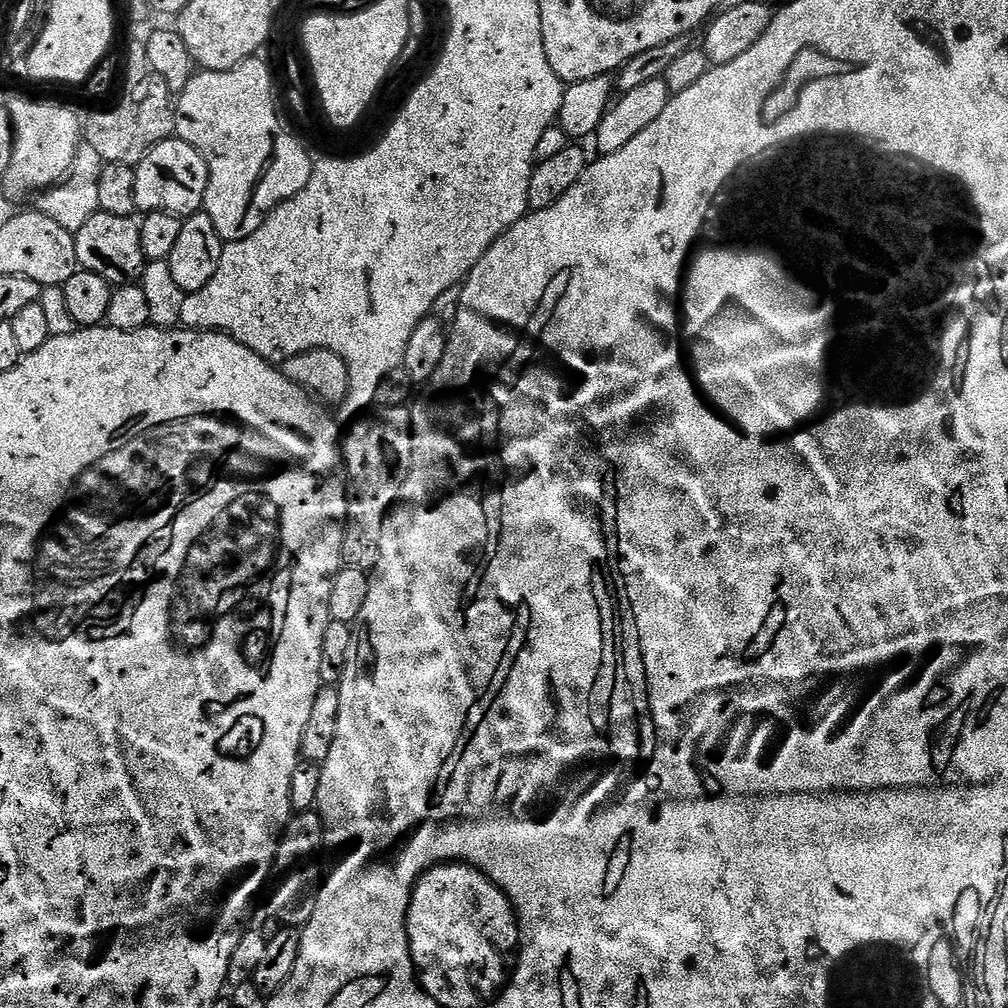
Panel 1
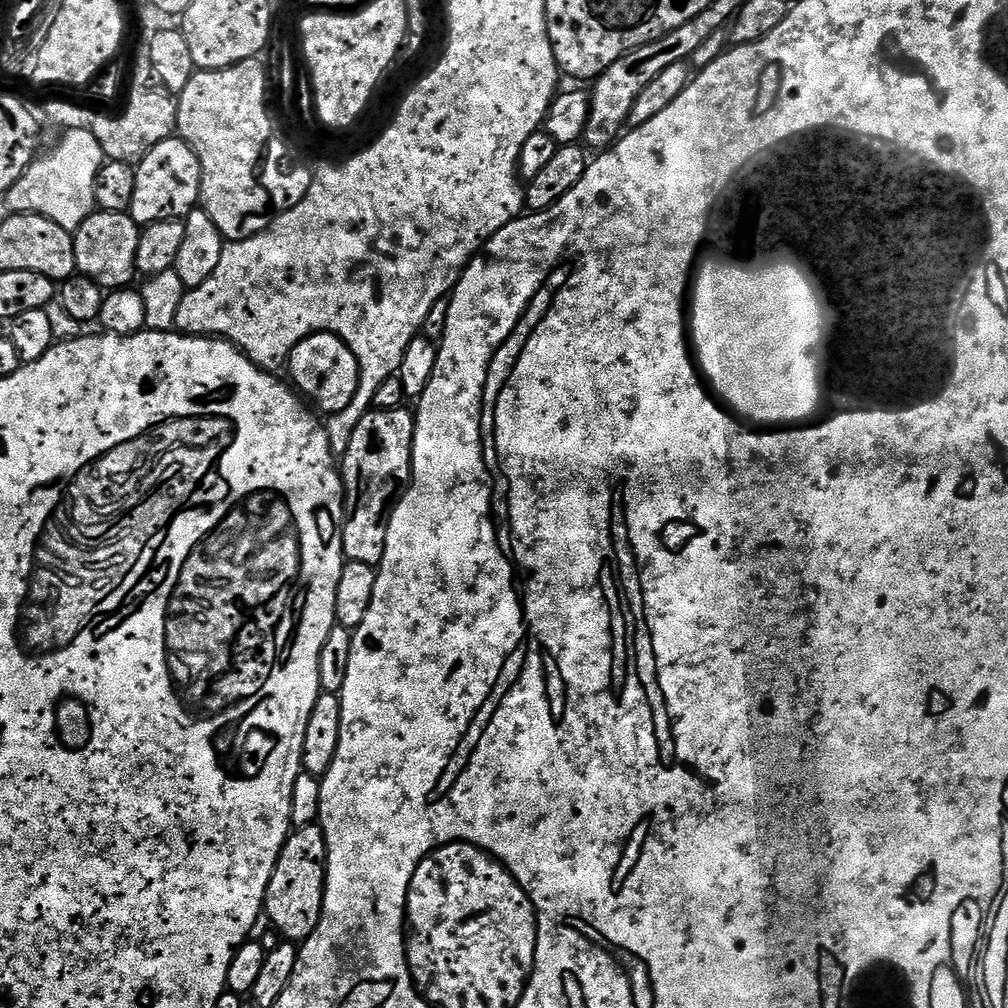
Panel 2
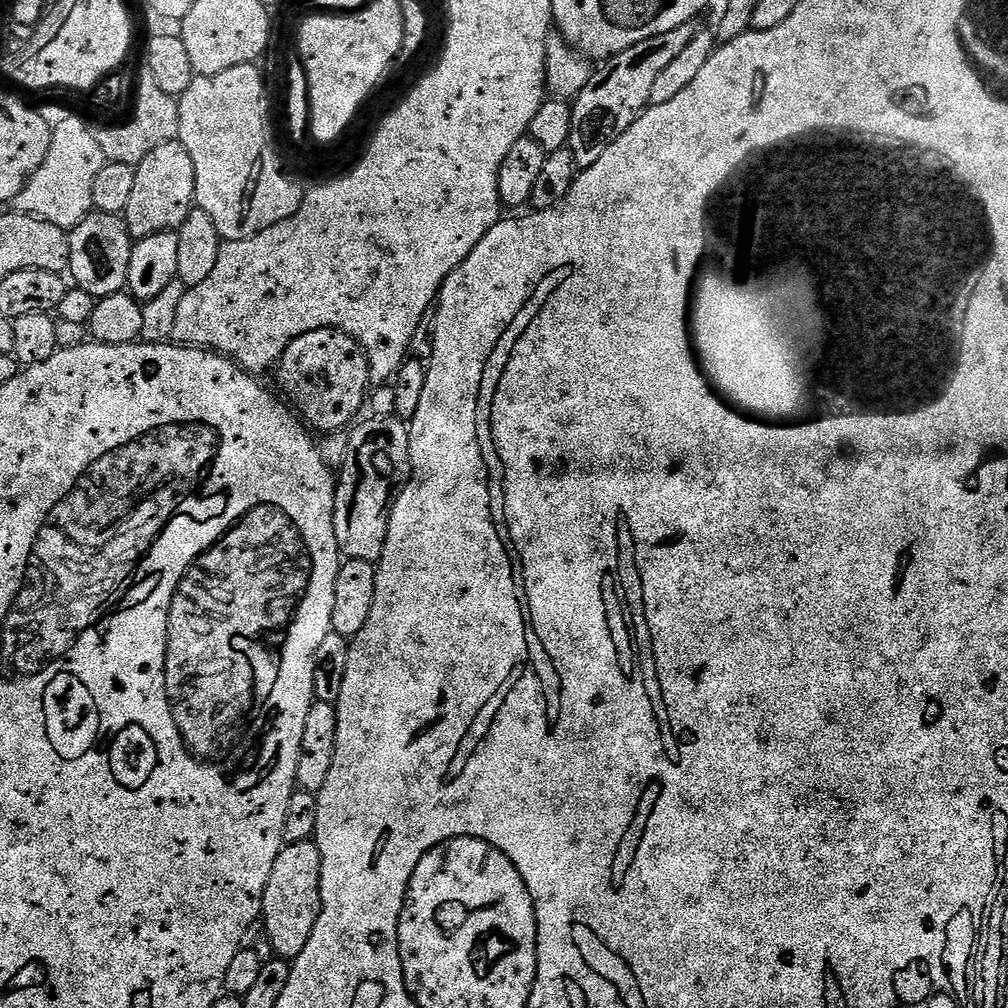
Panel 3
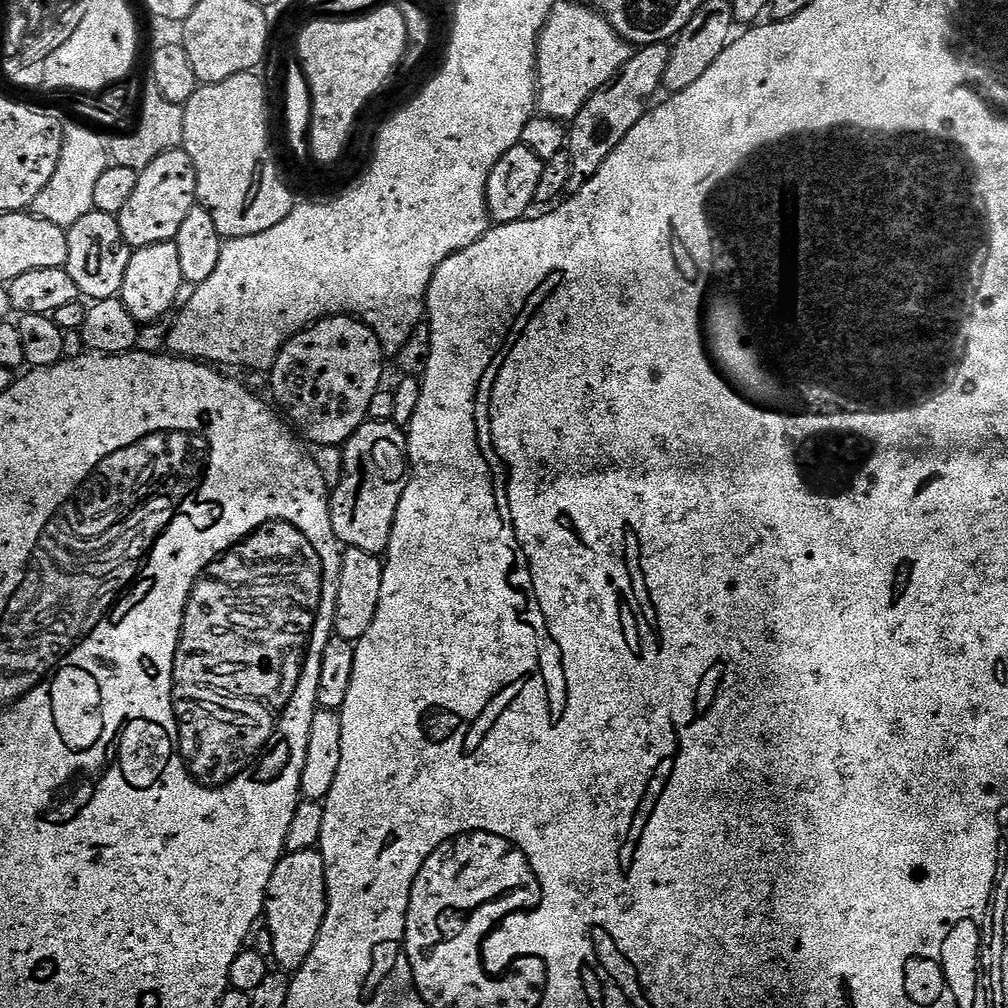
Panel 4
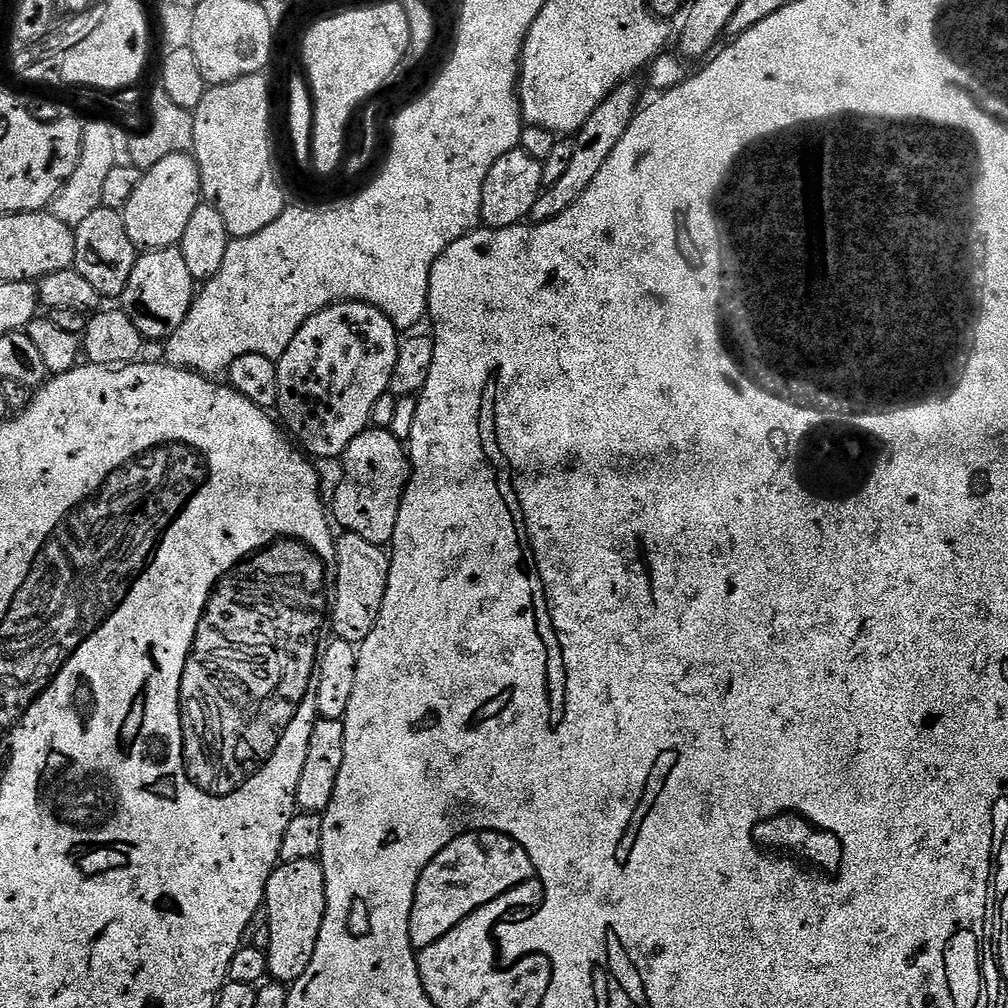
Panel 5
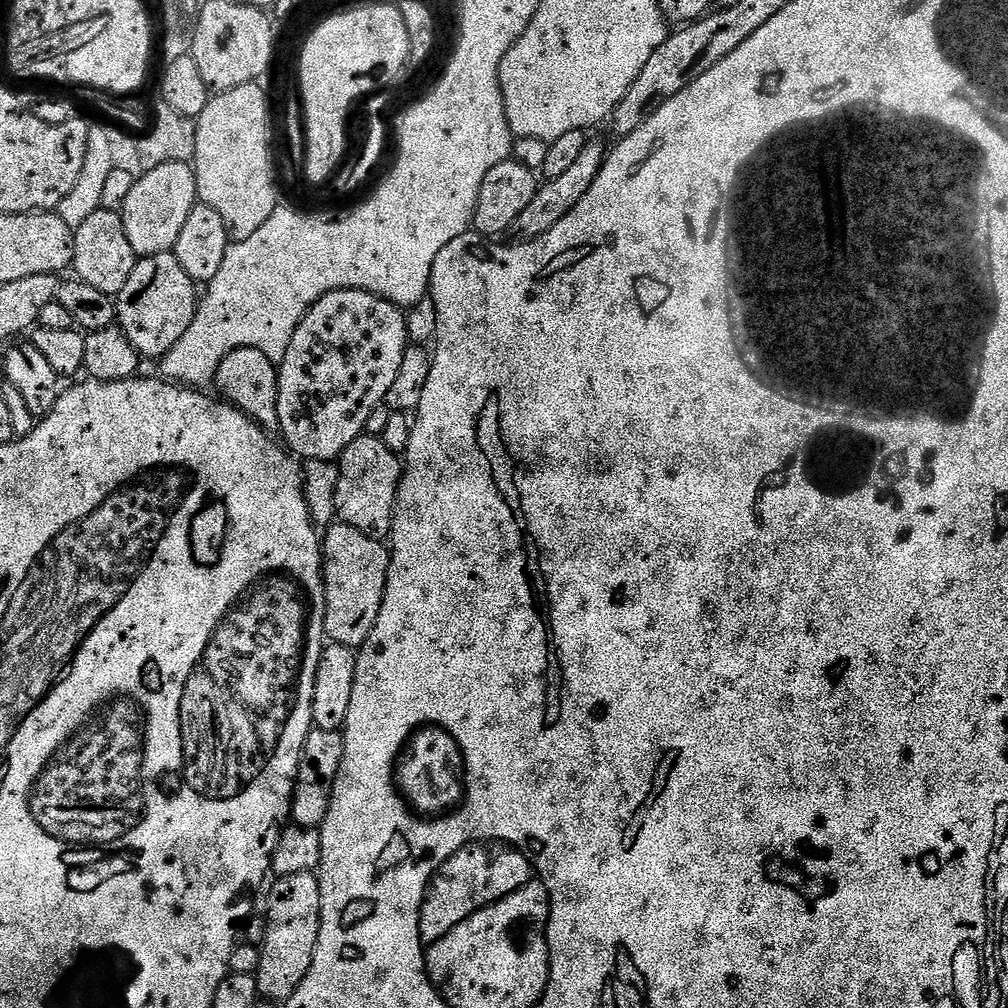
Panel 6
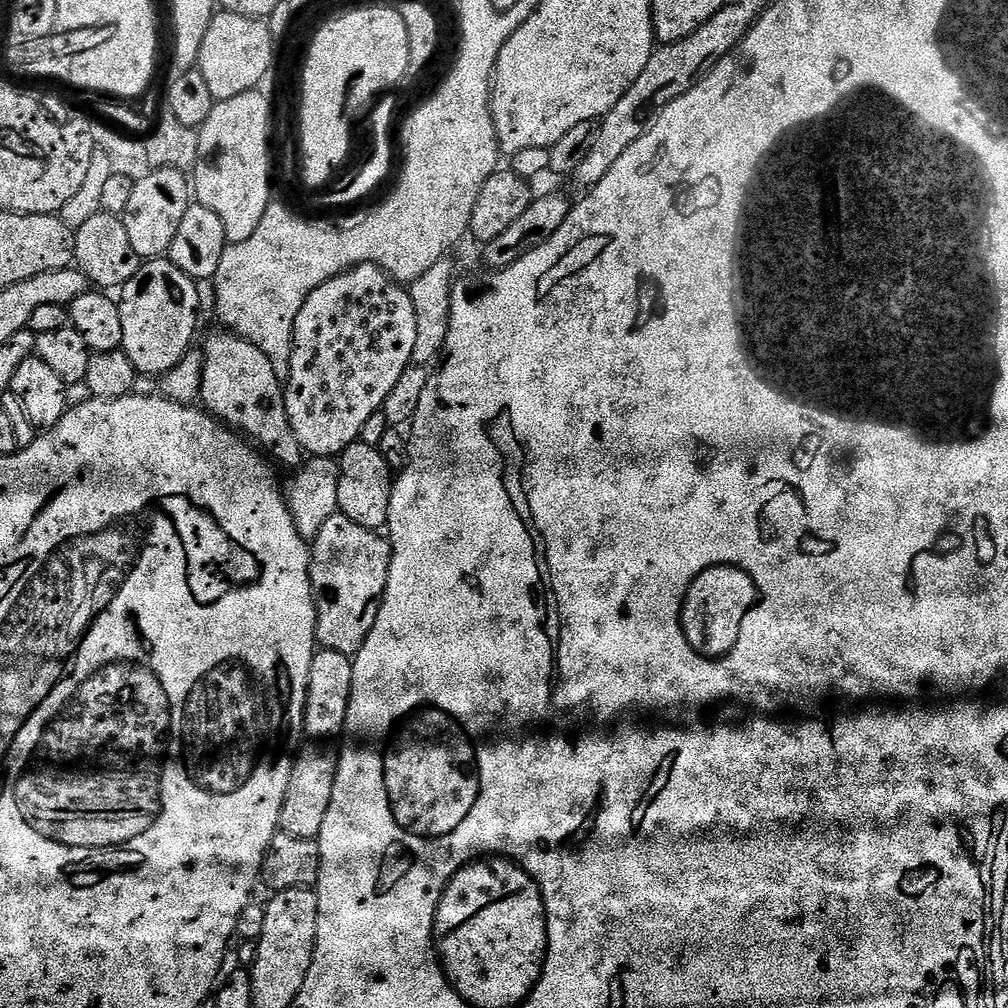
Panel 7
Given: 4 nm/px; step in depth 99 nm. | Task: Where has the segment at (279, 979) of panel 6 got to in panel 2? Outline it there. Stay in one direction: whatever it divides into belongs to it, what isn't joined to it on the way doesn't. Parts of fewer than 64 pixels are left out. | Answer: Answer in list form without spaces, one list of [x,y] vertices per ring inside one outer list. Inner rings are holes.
[[[319,823],[296,828],[280,851],[270,886],[266,890],[264,912],[270,916],[273,929],[288,942],[303,942],[314,934],[324,905],[324,877],[328,867],[328,847]]]

